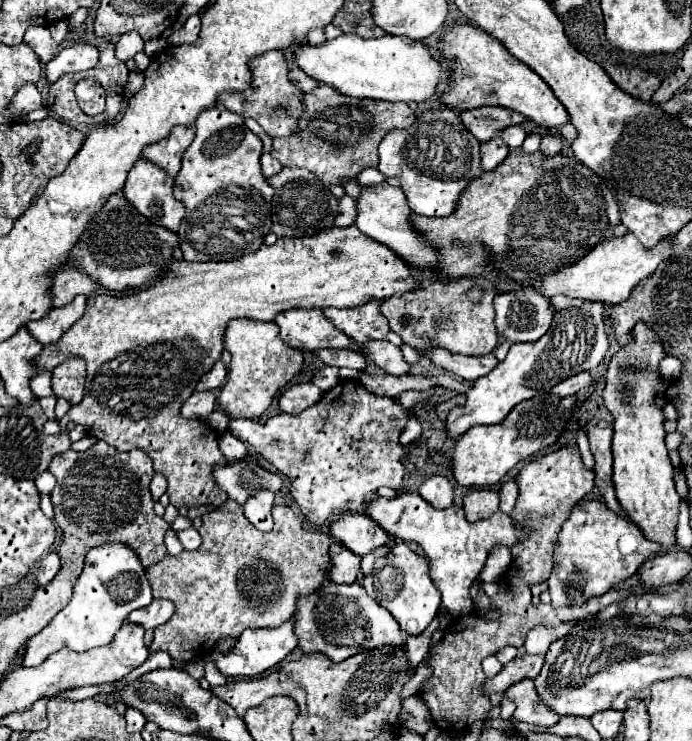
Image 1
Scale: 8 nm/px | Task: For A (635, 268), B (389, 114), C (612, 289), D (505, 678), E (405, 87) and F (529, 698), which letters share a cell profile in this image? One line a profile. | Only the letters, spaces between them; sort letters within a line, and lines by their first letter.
A C
B
D
E
F

